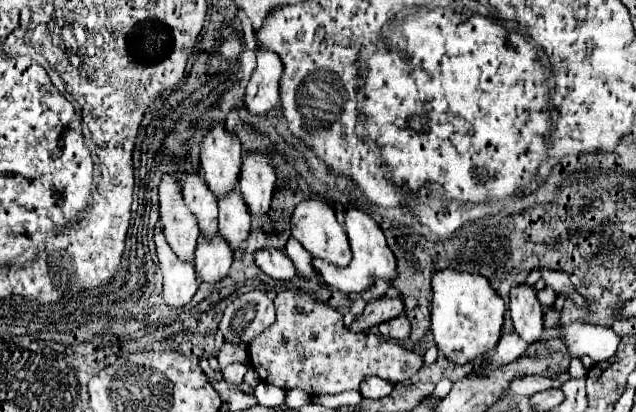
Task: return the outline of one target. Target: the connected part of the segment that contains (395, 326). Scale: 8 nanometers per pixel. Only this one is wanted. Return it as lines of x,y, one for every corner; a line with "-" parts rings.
405,314
389,320
389,322
381,322
379,324
379,332
381,336
389,338
389,340
397,340
397,342
403,342
405,338
409,338
409,320

